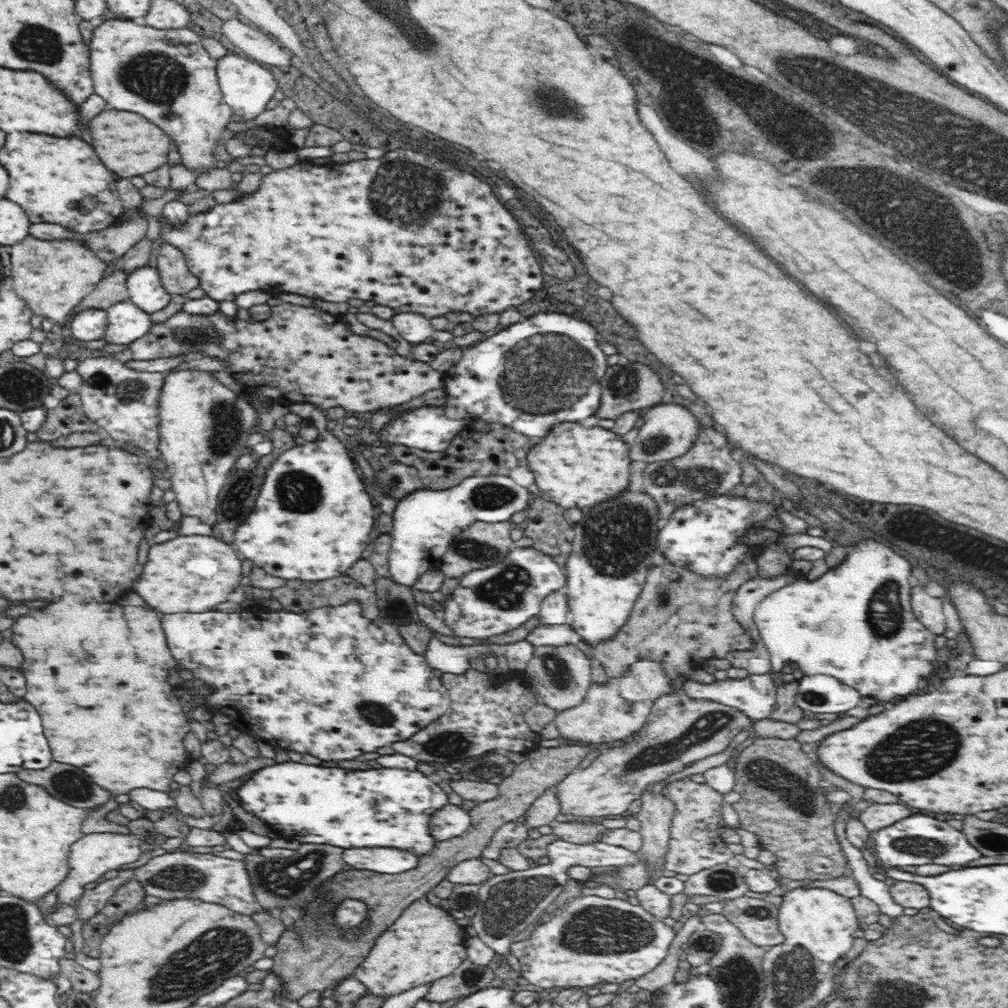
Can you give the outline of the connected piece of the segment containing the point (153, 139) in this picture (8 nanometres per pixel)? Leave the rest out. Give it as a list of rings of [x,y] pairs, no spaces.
[[[104,110],[92,118],[92,146],[108,170],[122,178],[151,173],[168,162],[171,138],[138,114],[120,114],[120,110]]]

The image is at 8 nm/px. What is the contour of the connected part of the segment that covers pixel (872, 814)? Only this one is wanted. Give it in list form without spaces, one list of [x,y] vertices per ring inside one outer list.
[[[902,802],[898,804],[872,803],[859,815],[860,823],[864,823],[870,833],[890,826],[906,818],[908,814],[912,814],[912,810],[908,810],[908,806],[904,804]]]

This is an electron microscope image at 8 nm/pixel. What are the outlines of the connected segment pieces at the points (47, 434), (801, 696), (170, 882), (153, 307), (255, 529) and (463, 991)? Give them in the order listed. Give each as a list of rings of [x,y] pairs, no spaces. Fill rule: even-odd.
[[[75,391],[52,410],[47,410],[47,417],[44,425],[36,432],[39,441],[56,441],[56,438],[73,433],[96,433],[98,424],[89,420],[84,415],[81,397]]]
[[[799,674],[798,676],[804,676],[804,678],[798,678],[798,692],[795,695],[795,704],[802,711],[814,714],[836,714],[836,712],[846,712],[846,710],[860,704],[860,694],[856,694],[856,690],[852,690],[850,686],[844,686],[840,680],[836,680],[832,676]]]
[[[168,852],[151,858],[134,870],[135,878],[149,896],[166,900],[198,898],[202,902],[220,904],[234,912],[252,917],[261,909],[254,897],[252,882],[242,860],[216,856],[213,853]]]
[[[140,266],[130,272],[127,289],[130,300],[148,314],[166,308],[170,302],[171,294],[163,287],[159,270],[153,267]]]
[[[292,403],[289,407],[290,412],[297,414],[302,419],[307,419],[312,422],[323,440],[296,445],[294,448],[290,448],[290,450],[286,450],[286,452],[280,454],[279,458],[270,466],[270,470],[267,471],[260,489],[260,494],[258,494],[258,500],[256,500],[256,506],[254,506],[254,512],[251,511],[246,515],[246,520],[242,521],[242,524],[236,528],[236,532],[234,532],[234,546],[236,546],[236,550],[238,550],[246,560],[252,560],[252,562],[256,564],[256,567],[264,569],[272,576],[286,580],[325,581],[346,574],[347,570],[354,565],[355,562],[362,559],[362,552],[364,552],[366,547],[371,543],[370,534],[372,534],[372,527],[374,527],[374,512],[372,512],[373,500],[370,500],[370,496],[366,494],[366,488],[364,488],[360,476],[354,472],[354,462],[352,462],[352,458],[350,458],[350,453],[340,440],[337,440],[327,431],[326,424],[328,419],[323,412],[312,405],[312,403]]]
[[[467,957],[454,973],[432,982],[424,999],[446,1006],[460,997],[478,992],[486,986],[490,987],[490,982],[496,976],[491,972],[492,969],[488,969],[488,965],[476,965]]]

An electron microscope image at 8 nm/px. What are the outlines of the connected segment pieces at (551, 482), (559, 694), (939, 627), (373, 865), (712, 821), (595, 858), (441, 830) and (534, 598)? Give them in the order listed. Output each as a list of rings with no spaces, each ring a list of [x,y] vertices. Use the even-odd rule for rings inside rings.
[[[562,424],[555,427],[555,430],[544,437],[540,444],[531,446],[527,452],[526,466],[535,477],[535,489],[546,494],[552,502],[562,508],[588,509],[598,502],[604,502],[606,498],[616,496],[616,492],[624,490],[630,480],[630,456],[631,444],[622,442],[618,435],[611,430],[604,430],[602,427],[594,426],[586,428],[582,424]]]
[[[574,644],[564,646],[537,646],[532,660],[524,671],[529,682],[536,690],[537,700],[558,712],[579,706],[584,700],[591,683],[590,659]]]
[[[923,583],[911,588],[912,610],[918,620],[935,633],[946,630],[946,616],[940,598],[932,597],[926,593]]]
[[[394,848],[343,849],[343,859],[352,869],[371,870],[380,874],[402,874],[416,868],[418,856]]]
[[[688,777],[669,782],[663,788],[663,797],[674,803],[675,811],[670,824],[670,840],[668,840],[668,852],[666,852],[665,870],[673,870],[675,873],[692,876],[698,871],[711,868],[715,865],[728,862],[734,858],[736,849],[727,845],[725,853],[708,853],[702,848],[702,837],[706,838],[710,845],[726,845],[717,837],[717,828],[722,818],[723,794],[712,789],[706,783],[694,782]]]
[[[557,839],[547,844],[547,856],[556,866],[624,866],[633,863],[639,857],[621,846],[606,844],[602,841],[586,844],[574,844]]]
[[[448,803],[430,815],[428,828],[430,836],[439,842],[460,836],[470,824],[472,821],[468,811]]]
[[[513,548],[502,562],[485,569],[473,570],[460,577],[445,606],[441,608],[443,621],[455,636],[462,638],[490,638],[508,630],[522,626],[524,622],[539,614],[544,598],[565,590],[567,584],[566,571],[552,560],[552,557],[534,548]]]

